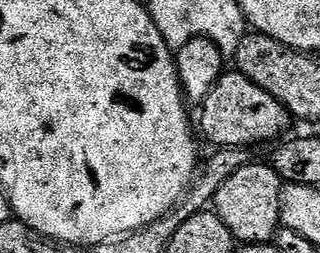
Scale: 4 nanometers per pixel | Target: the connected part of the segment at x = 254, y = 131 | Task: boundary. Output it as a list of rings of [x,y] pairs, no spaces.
[[[236,69],[227,70],[218,78],[206,100],[200,104],[200,111],[202,111],[201,138],[215,143],[213,146],[218,149],[227,147],[250,149],[253,148],[253,143],[266,143],[269,139],[281,140],[287,134],[285,131],[289,129],[290,123],[292,124],[290,110],[283,103],[276,101],[272,93],[260,89],[260,85],[248,81],[248,77],[244,77]]]

